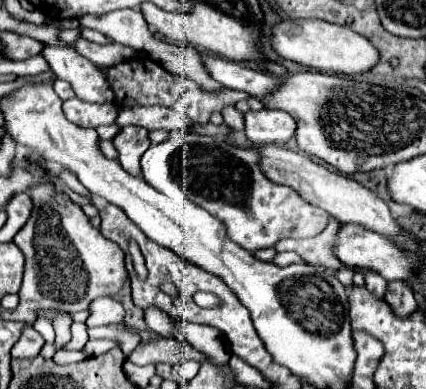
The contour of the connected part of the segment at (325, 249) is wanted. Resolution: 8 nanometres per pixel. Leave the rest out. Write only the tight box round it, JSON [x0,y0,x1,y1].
[274,218,342,270]

